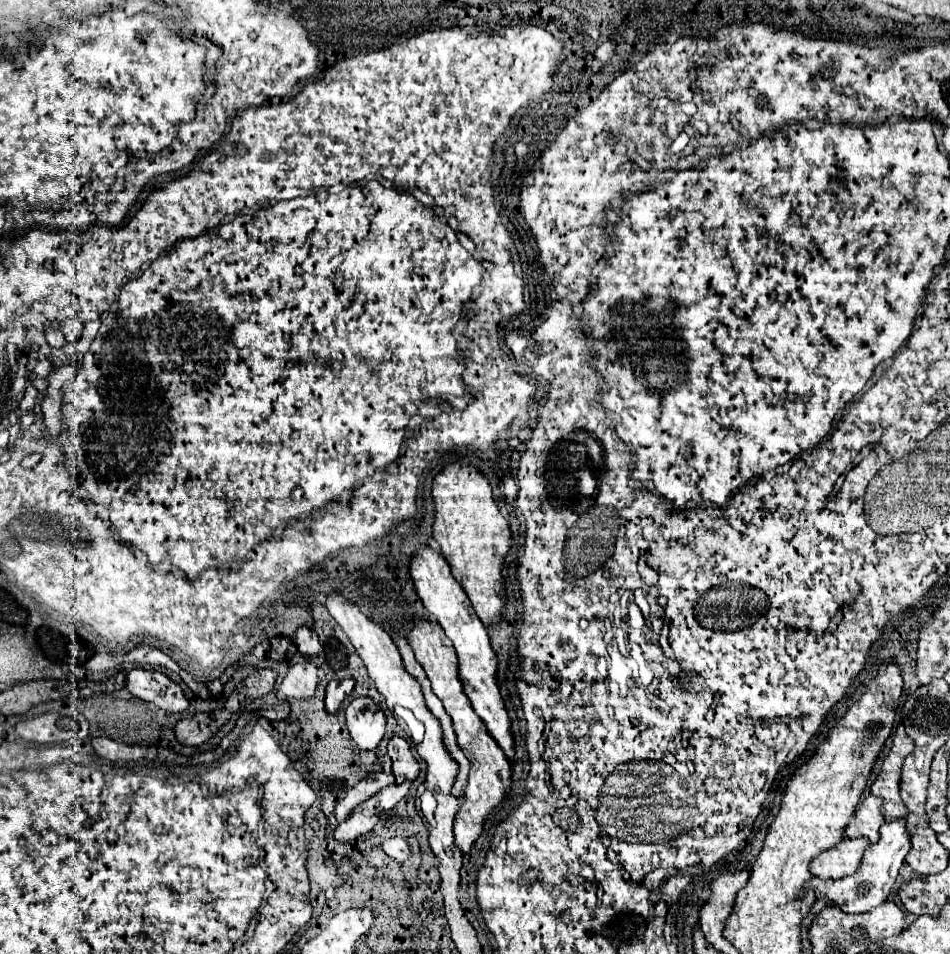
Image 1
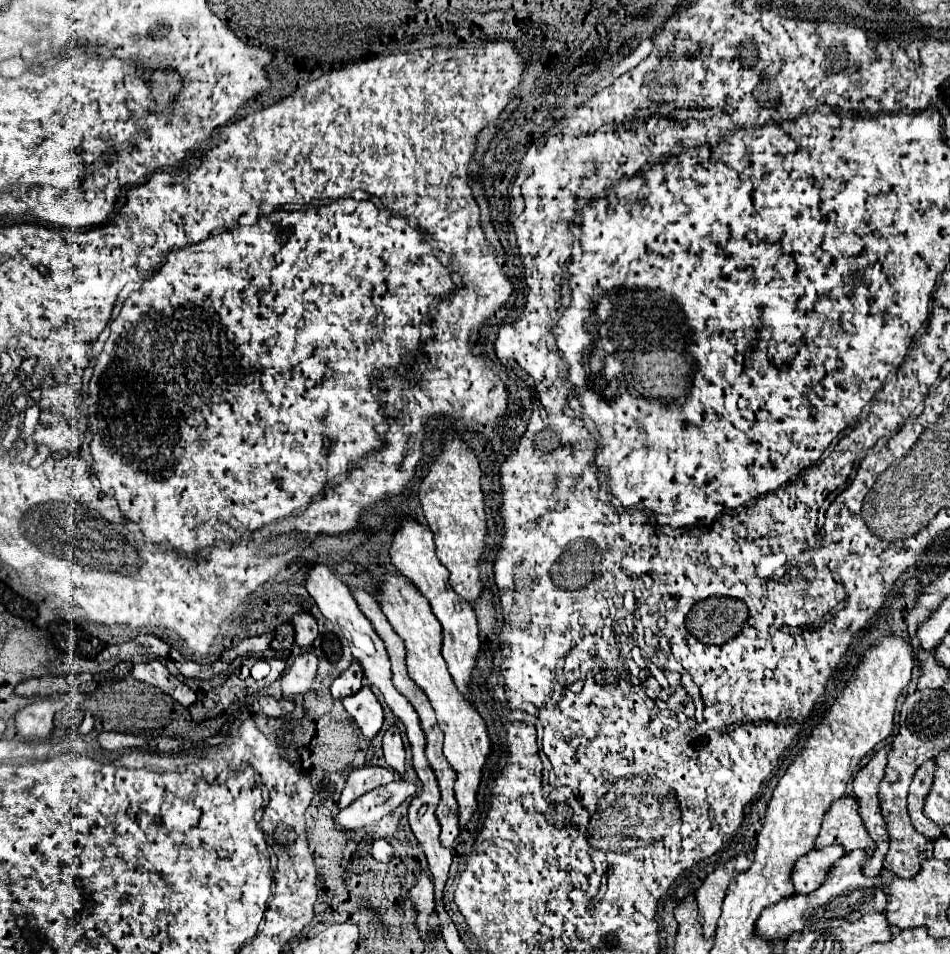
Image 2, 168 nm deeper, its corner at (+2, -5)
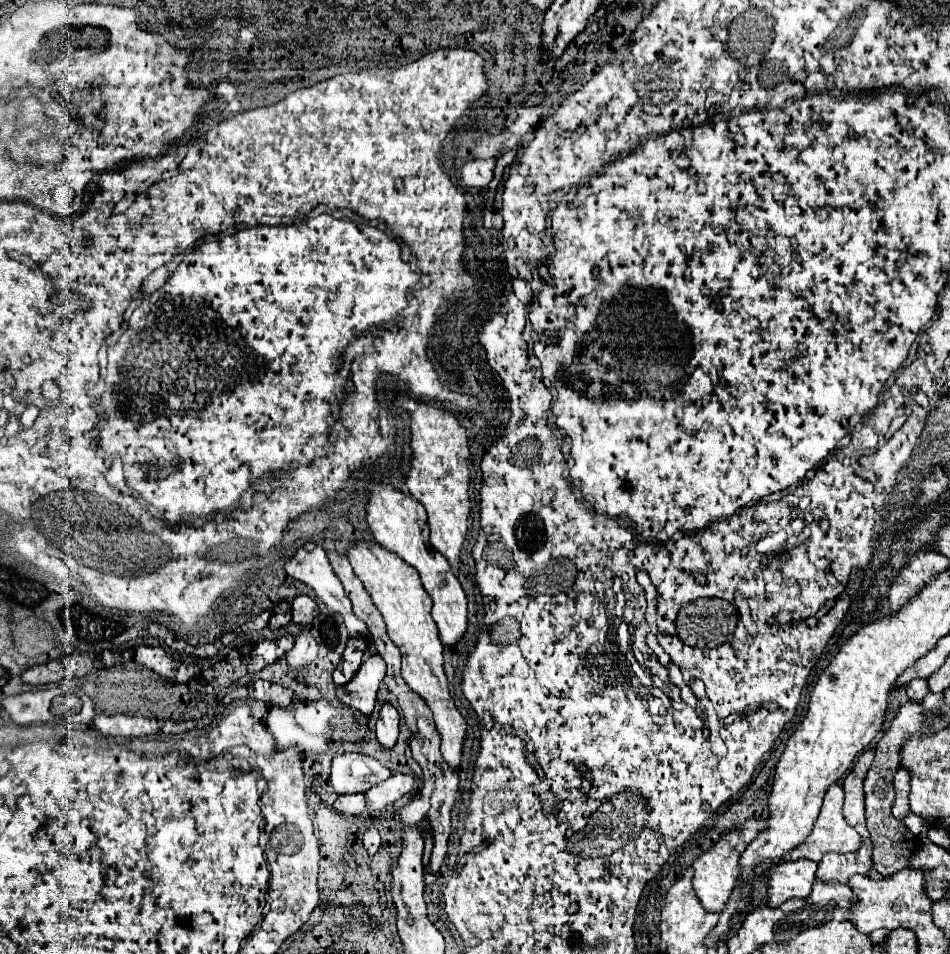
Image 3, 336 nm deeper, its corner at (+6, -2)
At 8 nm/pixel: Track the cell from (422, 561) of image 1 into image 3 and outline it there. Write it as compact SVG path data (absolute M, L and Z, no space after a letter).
M371 484L369 492L371 498L367 504L367 522L373 530L375 540L419 572L423 588L433 600L431 616L439 628L441 644L443 646L457 644L467 632L467 598L459 580L451 572L449 562L429 544L429 526L427 526L425 508L415 498L387 484Z

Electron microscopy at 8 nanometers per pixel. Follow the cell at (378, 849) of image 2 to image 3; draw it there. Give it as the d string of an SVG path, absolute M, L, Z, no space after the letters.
M369 828L369 830L365 832L365 836L363 836L363 844L365 844L365 848L367 848L367 852L369 852L371 856L373 856L373 852L379 850L379 846L381 846L381 838L379 838L377 828Z

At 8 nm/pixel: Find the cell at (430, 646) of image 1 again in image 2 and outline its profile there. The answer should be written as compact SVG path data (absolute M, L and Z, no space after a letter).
M385 575L383 581L377 585L377 593L381 611L385 613L395 633L405 641L409 677L427 695L431 707L437 713L437 723L445 733L443 755L457 773L455 797L459 801L461 827L465 827L477 809L475 795L481 781L481 769L491 751L485 721L479 717L479 713L473 709L469 701L461 699L461 693L457 691L457 685L453 683L453 677L445 667L445 659L441 655L441 623L437 623L437 617L433 615L429 601L403 575Z

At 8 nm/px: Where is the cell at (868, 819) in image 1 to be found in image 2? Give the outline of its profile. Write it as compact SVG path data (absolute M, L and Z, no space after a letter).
M851 795L833 801L833 807L829 807L829 811L825 813L813 849L829 845L841 845L845 847L845 853L855 849L863 849L869 853L873 851L873 839L867 835L865 825L857 813L857 799Z

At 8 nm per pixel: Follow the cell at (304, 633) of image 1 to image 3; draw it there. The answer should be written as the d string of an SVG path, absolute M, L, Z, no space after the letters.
M297 596L291 602L291 612L293 612L293 622L299 626L307 626L315 620L315 616L319 614L317 604L309 598L309 596Z

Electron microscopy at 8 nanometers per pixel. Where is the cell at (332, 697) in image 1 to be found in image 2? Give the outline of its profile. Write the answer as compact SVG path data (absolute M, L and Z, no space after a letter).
M355 661L349 665L347 671L343 671L331 685L331 695L337 699L343 699L347 695L353 695L361 689L363 685L363 671L361 665Z

